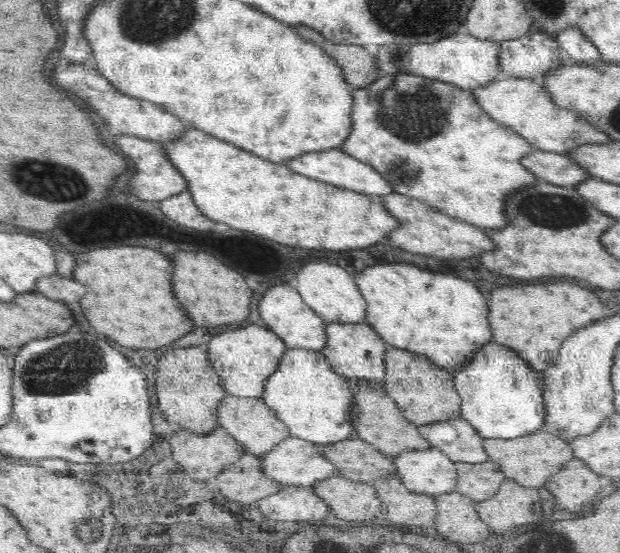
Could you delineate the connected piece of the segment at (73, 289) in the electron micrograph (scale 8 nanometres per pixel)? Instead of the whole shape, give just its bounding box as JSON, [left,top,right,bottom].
[36,274,86,304]

